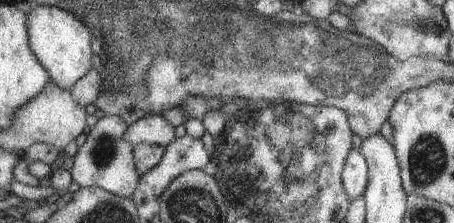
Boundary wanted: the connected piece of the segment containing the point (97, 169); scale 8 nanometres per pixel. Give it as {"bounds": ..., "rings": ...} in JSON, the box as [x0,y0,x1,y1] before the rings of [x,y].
{"bounds":[70,115,139,198],"rings":[[[99,115],[91,121],[91,131],[74,155],[74,165],[70,169],[73,181],[82,187],[99,187],[119,197],[132,198],[137,189],[139,173],[133,157],[134,145],[123,139],[129,125],[117,116]]]}

